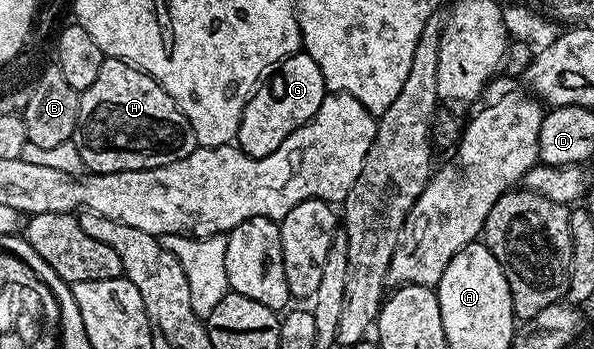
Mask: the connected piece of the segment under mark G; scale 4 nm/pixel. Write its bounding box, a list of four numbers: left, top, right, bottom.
[235,52,327,158]

